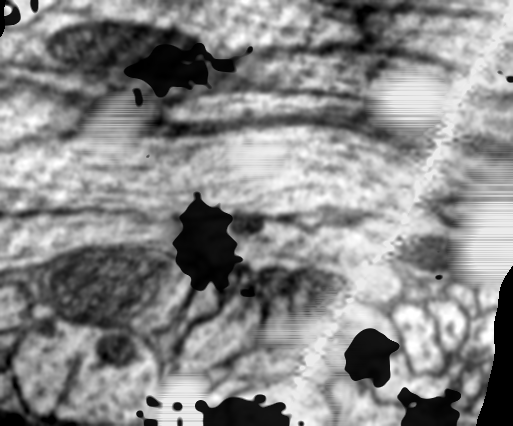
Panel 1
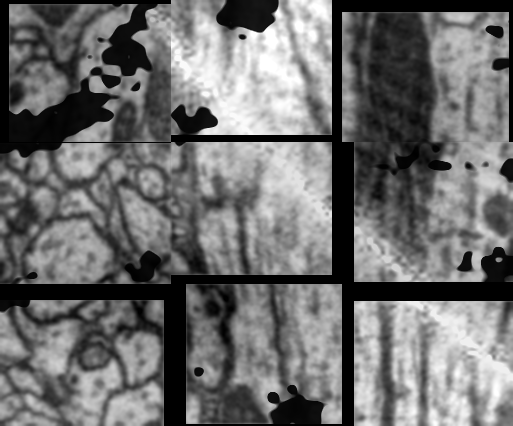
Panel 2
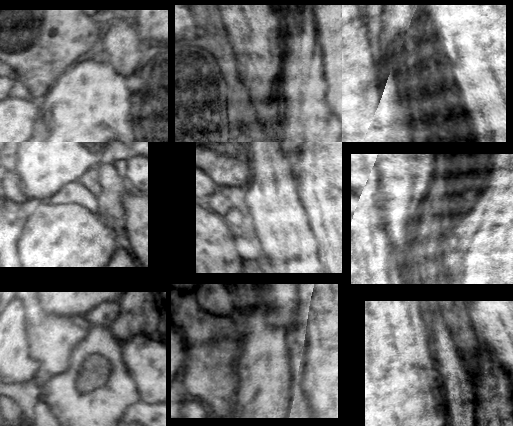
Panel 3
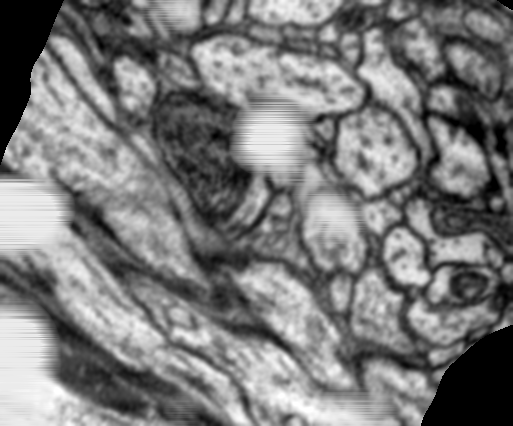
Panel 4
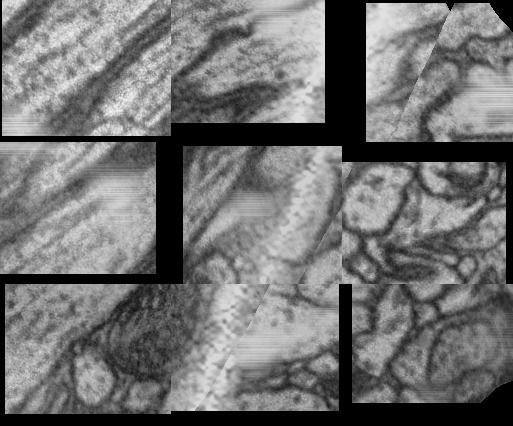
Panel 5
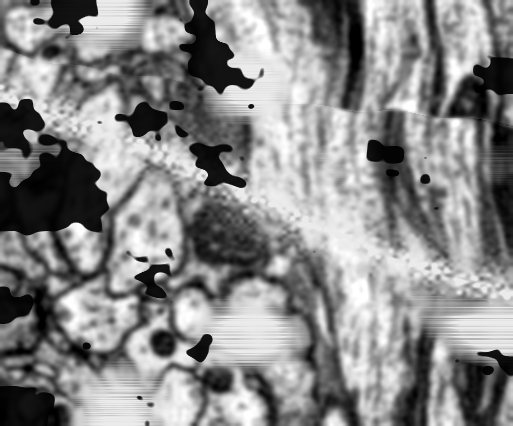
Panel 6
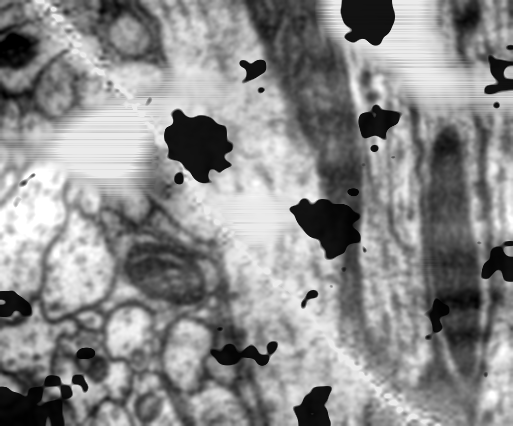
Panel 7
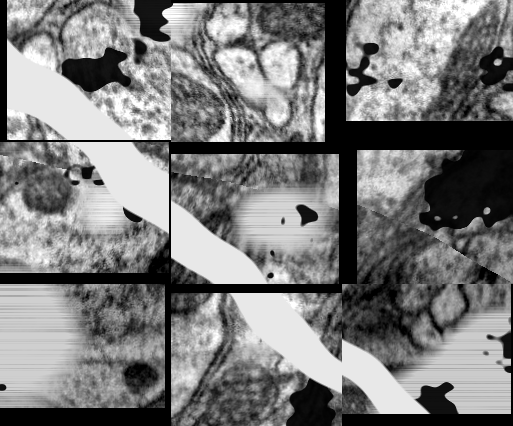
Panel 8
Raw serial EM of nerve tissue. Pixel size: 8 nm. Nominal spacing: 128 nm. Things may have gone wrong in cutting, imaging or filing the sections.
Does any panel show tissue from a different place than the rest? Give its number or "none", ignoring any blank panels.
8

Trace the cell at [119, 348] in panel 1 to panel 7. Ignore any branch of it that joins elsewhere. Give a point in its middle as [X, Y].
[23, 228]

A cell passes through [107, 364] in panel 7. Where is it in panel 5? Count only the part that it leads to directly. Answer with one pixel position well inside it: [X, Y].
[425, 215]

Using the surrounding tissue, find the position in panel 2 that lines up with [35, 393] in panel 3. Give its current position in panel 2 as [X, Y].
[33, 373]

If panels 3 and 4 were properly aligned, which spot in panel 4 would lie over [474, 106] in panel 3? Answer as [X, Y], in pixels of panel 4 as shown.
[53, 393]

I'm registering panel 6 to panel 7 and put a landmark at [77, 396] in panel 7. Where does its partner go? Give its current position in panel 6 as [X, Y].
[141, 361]

